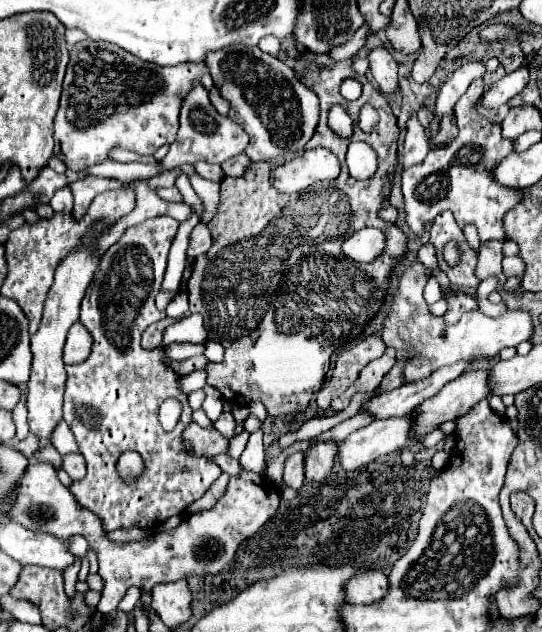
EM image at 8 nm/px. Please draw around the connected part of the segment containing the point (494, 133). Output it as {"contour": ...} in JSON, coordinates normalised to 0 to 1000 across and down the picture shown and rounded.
{"contour":[[[875,125],[863,144],[845,157],[838,182],[841,198],[849,204],[845,217],[808,236],[797,236],[786,252],[771,261],[760,261],[742,271],[742,305],[745,305],[745,331],[749,350],[764,369],[779,369],[786,350],[797,350],[812,334],[827,331],[838,337],[849,362],[860,356],[878,356],[886,369],[886,381],[934,381],[930,372],[930,337],[952,321],[967,315],[959,299],[937,299],[919,286],[908,286],[908,261],[926,255],[937,242],[945,242],[941,220],[926,217],[923,198],[900,191],[882,179],[878,163],[889,153],[889,125]]]}

